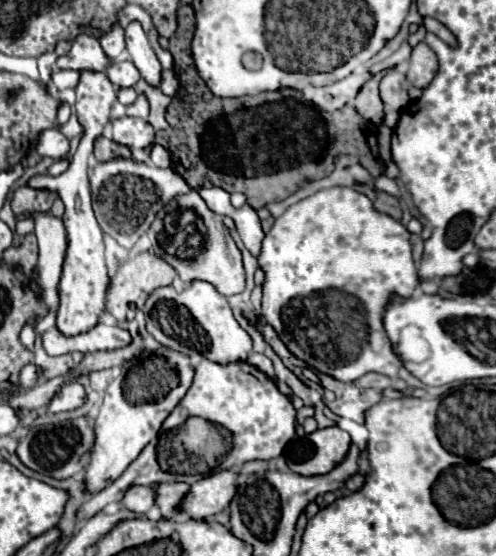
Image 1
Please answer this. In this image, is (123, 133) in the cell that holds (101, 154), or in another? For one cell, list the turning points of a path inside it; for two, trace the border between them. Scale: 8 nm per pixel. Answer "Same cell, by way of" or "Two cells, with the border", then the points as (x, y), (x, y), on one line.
Two cells, with the border (111, 137), (114, 142), (127, 146), (129, 149), (134, 151)

